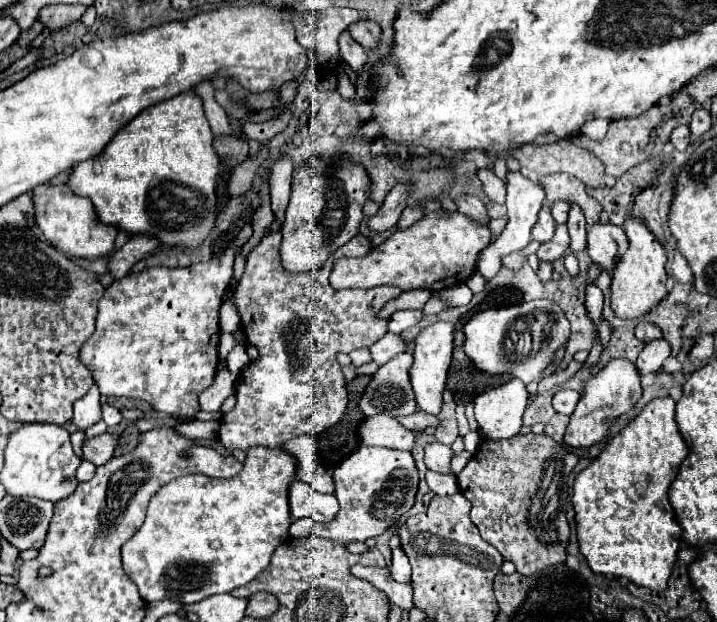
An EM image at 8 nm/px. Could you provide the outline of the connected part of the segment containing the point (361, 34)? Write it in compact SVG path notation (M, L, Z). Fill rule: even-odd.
M359 20L349 26L349 32L351 32L353 40L359 42L363 48L375 48L379 42L381 28L379 28L379 24L375 24L371 20Z

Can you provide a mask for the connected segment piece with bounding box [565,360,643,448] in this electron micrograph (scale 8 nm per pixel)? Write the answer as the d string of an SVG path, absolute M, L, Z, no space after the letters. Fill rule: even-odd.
M611 360L599 374L595 374L587 382L581 400L577 402L577 408L571 414L571 420L567 424L565 444L571 448L589 448L601 442L609 434L611 424L633 410L641 394L643 394L641 378L639 372L635 372L635 364L627 360Z

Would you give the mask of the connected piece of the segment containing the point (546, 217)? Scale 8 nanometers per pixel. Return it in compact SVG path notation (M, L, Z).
M543 206L541 208L541 212L539 212L539 220L535 222L535 226L533 226L533 240L537 240L537 242L549 242L551 238L553 238L553 234L555 234L555 220L553 220L553 216L551 216L551 206Z

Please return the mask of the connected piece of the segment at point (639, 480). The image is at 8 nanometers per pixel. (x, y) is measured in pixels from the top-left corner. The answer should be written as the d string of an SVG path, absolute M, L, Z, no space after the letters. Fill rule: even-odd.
M663 396L649 402L633 422L629 422L615 438L609 440L609 444L593 462L583 472L579 472L573 486L577 540L581 554L587 558L587 564L595 574L625 576L633 584L651 590L667 588L683 532L675 518L673 506L669 504L667 490L687 454L689 446L675 422L675 400L671 396Z

